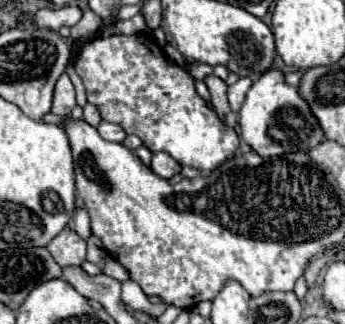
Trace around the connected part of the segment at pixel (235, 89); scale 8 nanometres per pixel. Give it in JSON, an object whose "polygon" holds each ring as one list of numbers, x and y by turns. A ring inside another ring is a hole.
{"polygon":[[241,77,237,83,233,83,229,87,229,103,231,103,231,109,233,113,239,113,243,101,245,101,245,95,247,95,247,89,251,87,251,79,249,77]]}

